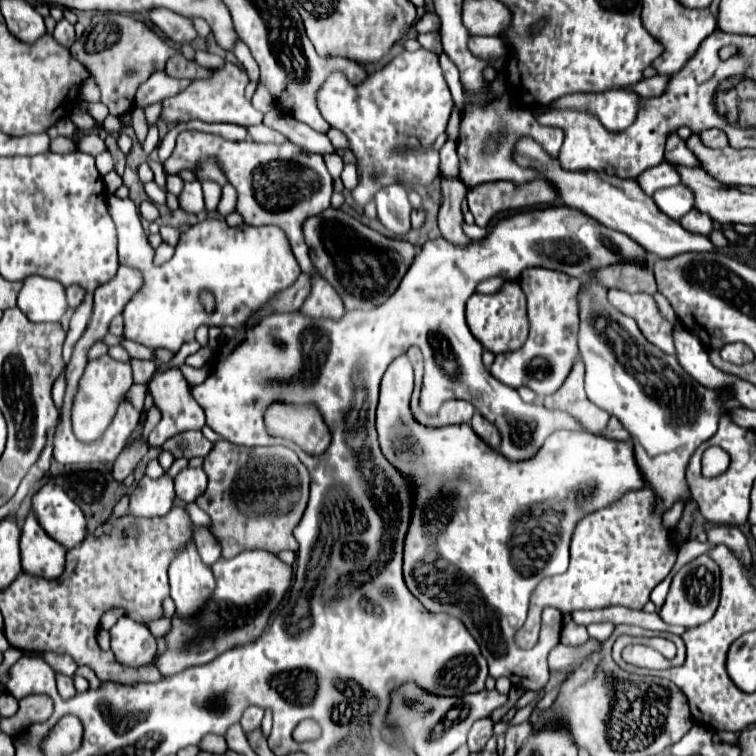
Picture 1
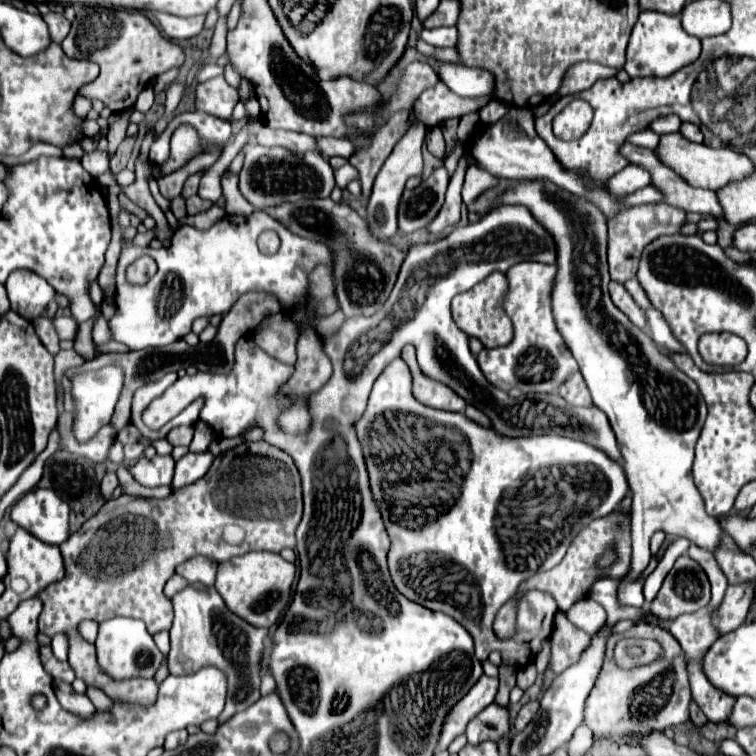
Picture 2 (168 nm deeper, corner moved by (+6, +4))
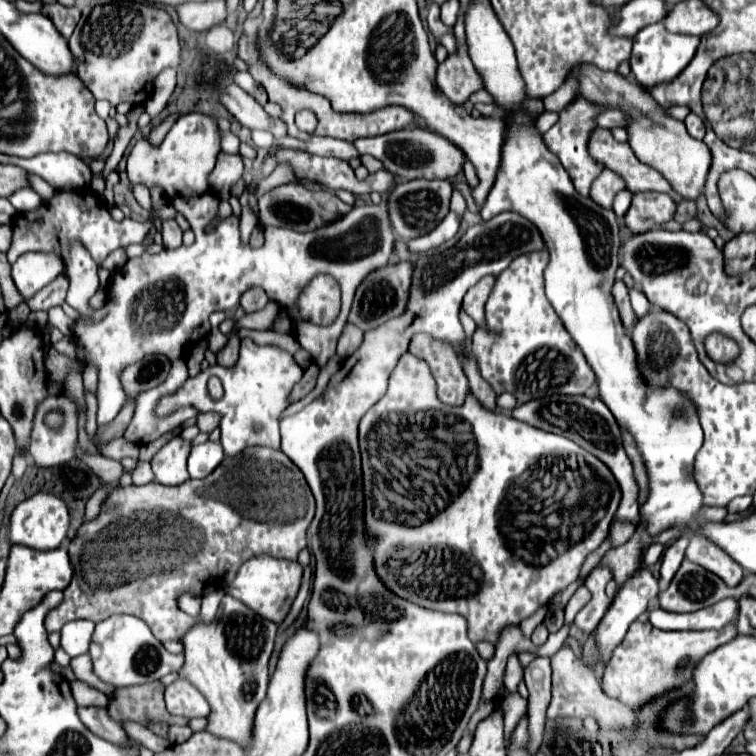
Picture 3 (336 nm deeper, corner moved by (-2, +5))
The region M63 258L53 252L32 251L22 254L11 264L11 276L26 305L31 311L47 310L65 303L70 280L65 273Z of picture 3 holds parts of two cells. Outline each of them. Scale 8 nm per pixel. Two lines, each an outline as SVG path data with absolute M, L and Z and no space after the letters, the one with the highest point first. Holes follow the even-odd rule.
M32 251L11 264L11 276L23 300L33 297L65 272L63 258L53 252Z
M60 273L54 281L48 283L46 287L36 292L33 297L25 300L31 311L47 310L51 307L61 306L65 303L68 291L69 277L66 273Z

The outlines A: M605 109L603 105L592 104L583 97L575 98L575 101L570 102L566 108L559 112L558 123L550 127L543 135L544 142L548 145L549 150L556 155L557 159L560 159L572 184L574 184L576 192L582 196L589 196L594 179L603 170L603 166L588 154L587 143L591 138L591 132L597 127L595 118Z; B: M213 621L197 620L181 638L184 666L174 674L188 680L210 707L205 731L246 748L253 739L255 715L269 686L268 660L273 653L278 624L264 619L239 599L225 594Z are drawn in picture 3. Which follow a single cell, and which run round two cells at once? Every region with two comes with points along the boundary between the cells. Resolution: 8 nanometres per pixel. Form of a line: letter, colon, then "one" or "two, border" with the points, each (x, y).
A: one
B: one

